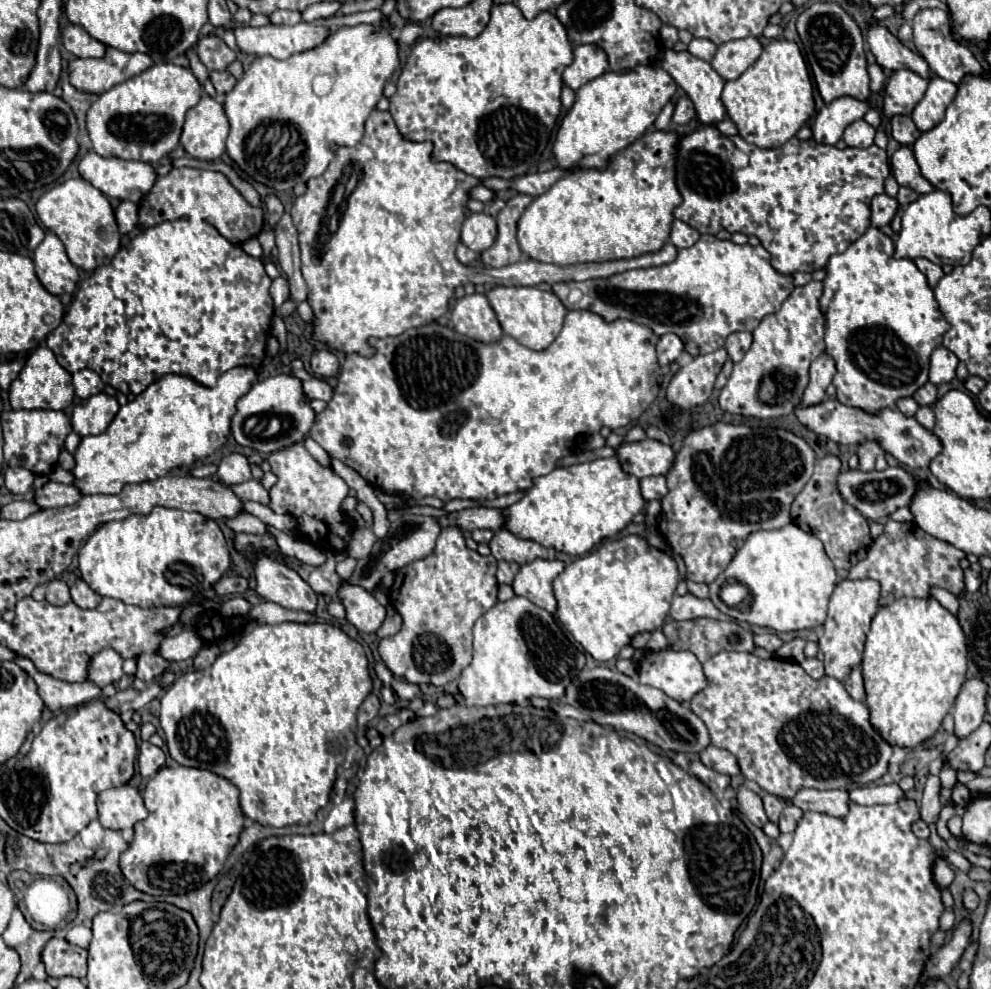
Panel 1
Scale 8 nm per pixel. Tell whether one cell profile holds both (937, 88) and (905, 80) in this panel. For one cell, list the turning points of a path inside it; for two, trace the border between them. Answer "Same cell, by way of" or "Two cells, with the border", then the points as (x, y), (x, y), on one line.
Two cells, with the border (910, 116), (914, 107), (926, 94), (929, 80)

